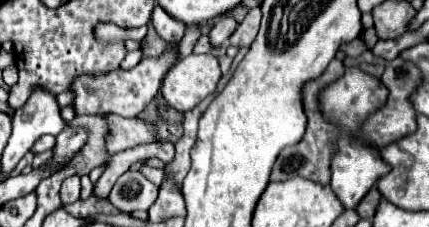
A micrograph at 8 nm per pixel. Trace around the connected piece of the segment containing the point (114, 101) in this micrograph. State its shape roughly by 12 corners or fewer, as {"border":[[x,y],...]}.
{"border":[[177,49],[129,71],[79,77],[77,113],[137,117],[177,61]]}

